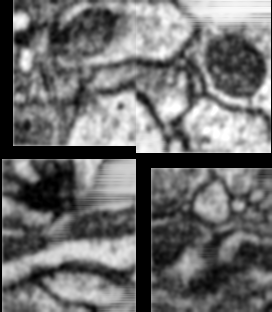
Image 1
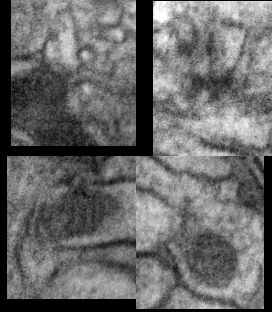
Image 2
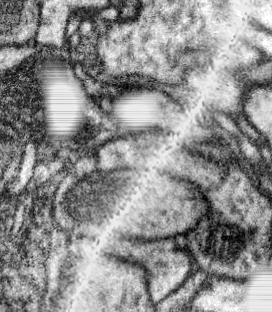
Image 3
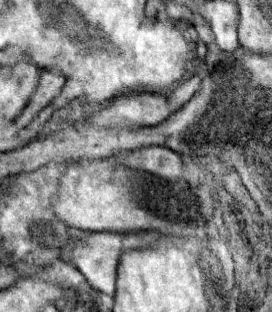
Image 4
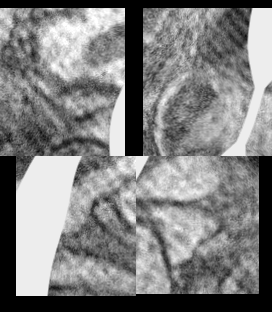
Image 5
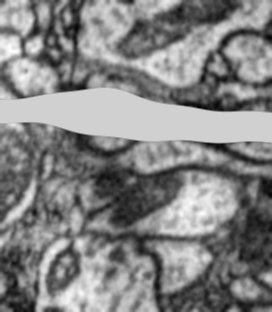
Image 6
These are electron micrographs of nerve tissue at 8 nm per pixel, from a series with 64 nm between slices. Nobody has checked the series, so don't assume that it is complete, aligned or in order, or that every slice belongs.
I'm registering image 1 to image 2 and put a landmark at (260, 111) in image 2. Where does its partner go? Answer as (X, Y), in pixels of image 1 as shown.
(122, 232)

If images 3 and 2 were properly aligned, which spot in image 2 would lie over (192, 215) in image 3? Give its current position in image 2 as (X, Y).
(181, 232)

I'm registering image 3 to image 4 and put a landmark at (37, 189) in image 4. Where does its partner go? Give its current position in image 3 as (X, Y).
(230, 195)

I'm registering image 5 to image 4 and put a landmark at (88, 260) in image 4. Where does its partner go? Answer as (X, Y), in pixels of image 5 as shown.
(189, 232)

